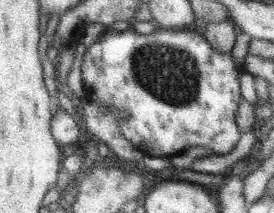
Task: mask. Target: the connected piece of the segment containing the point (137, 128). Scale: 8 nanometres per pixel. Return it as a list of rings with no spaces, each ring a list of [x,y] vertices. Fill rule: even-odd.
[[[160,28],[160,31],[150,35],[134,31],[104,33],[90,48],[85,49],[80,68],[84,97],[100,106],[112,106],[125,113],[125,117],[118,121],[120,133],[143,155],[171,158],[193,146],[206,147],[213,154],[225,155],[238,143],[241,133],[234,117],[241,101],[241,69],[234,66],[231,53],[215,51],[203,35],[192,28]]]

